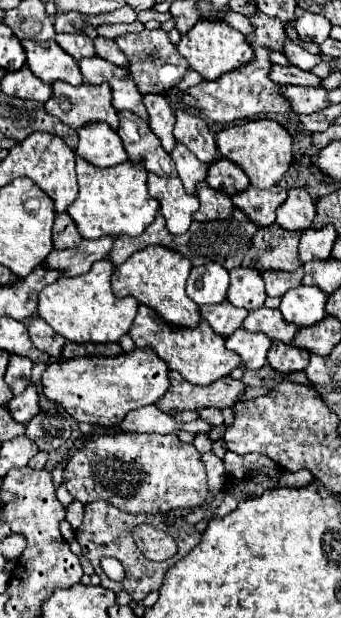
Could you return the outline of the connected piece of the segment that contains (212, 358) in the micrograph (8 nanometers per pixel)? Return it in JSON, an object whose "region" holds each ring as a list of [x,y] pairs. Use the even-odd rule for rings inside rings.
{"region":[[[139,305],[139,311],[137,311],[137,317],[133,321],[129,335],[137,347],[153,349],[157,353],[157,357],[161,361],[165,361],[171,371],[181,373],[181,377],[185,377],[189,383],[211,385],[213,381],[227,377],[235,367],[241,367],[241,357],[237,357],[237,353],[229,353],[229,349],[225,349],[225,339],[219,337],[217,333],[213,333],[213,329],[207,325],[205,319],[201,319],[199,327],[195,327],[195,329],[173,329],[155,315],[157,313],[153,313],[153,309]]]}

